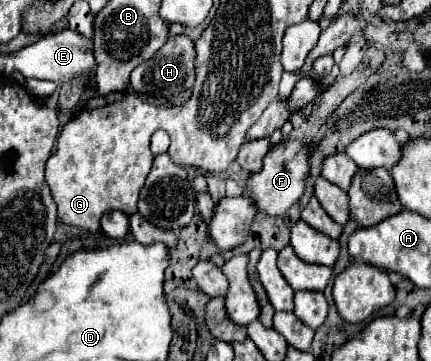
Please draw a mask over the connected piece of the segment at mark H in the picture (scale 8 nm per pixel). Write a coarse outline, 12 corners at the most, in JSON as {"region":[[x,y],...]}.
{"region":[[170,37],[132,71],[144,97],[172,99],[194,87],[194,43]]}

